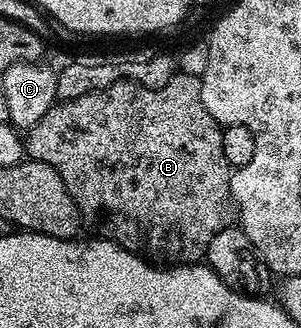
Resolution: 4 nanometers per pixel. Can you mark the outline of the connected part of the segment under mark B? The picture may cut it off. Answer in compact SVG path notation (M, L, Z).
M178 72L162 88L149 88L143 84L137 84L132 79L123 78L114 84L109 84L107 88L89 92L80 98L55 103L54 107L48 110L48 114L44 114L44 118L40 118L40 122L36 122L36 126L32 126L25 133L24 152L29 159L44 162L48 166L52 166L52 170L56 170L56 174L60 174L64 186L68 186L68 194L72 194L72 198L76 202L83 225L87 229L90 227L94 231L91 233L95 237L110 240L124 250L135 252L154 266L197 264L205 261L208 242L212 242L212 238L216 238L216 234L220 234L220 230L231 227L236 220L234 199L230 197L232 169L230 163L224 158L222 129L223 125L217 124L212 118L212 114L208 114L208 110L204 110L202 82L199 77Z

